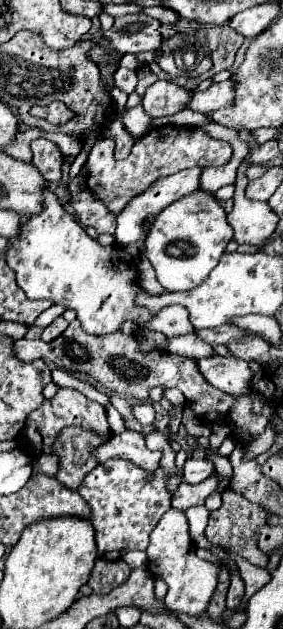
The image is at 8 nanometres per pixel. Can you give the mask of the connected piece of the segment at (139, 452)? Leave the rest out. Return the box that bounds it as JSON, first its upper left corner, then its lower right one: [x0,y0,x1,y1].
[96,432,160,470]

